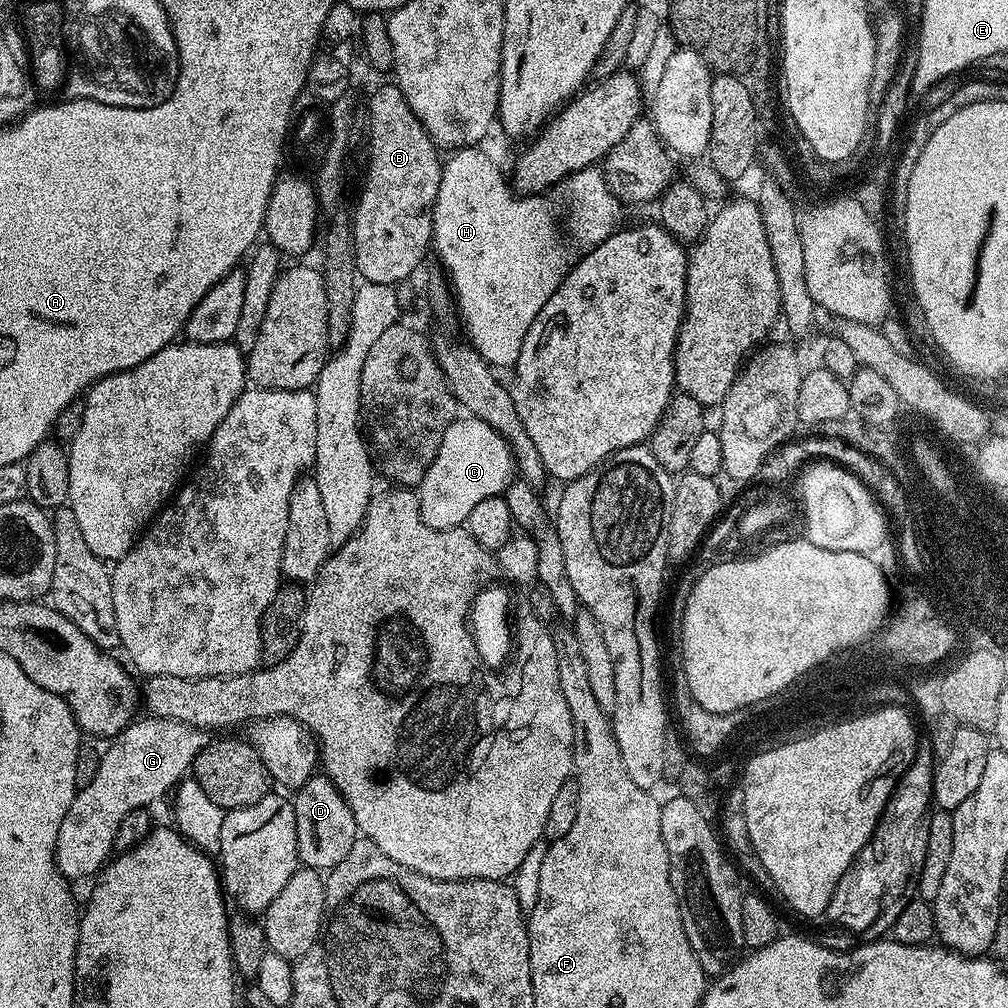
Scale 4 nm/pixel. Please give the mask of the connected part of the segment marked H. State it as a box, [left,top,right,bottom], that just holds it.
[432,146,623,369]

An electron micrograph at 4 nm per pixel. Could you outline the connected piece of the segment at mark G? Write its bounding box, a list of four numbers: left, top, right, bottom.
[56,716,212,880]

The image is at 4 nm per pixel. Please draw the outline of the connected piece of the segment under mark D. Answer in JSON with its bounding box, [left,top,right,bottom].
[295,774,358,870]

